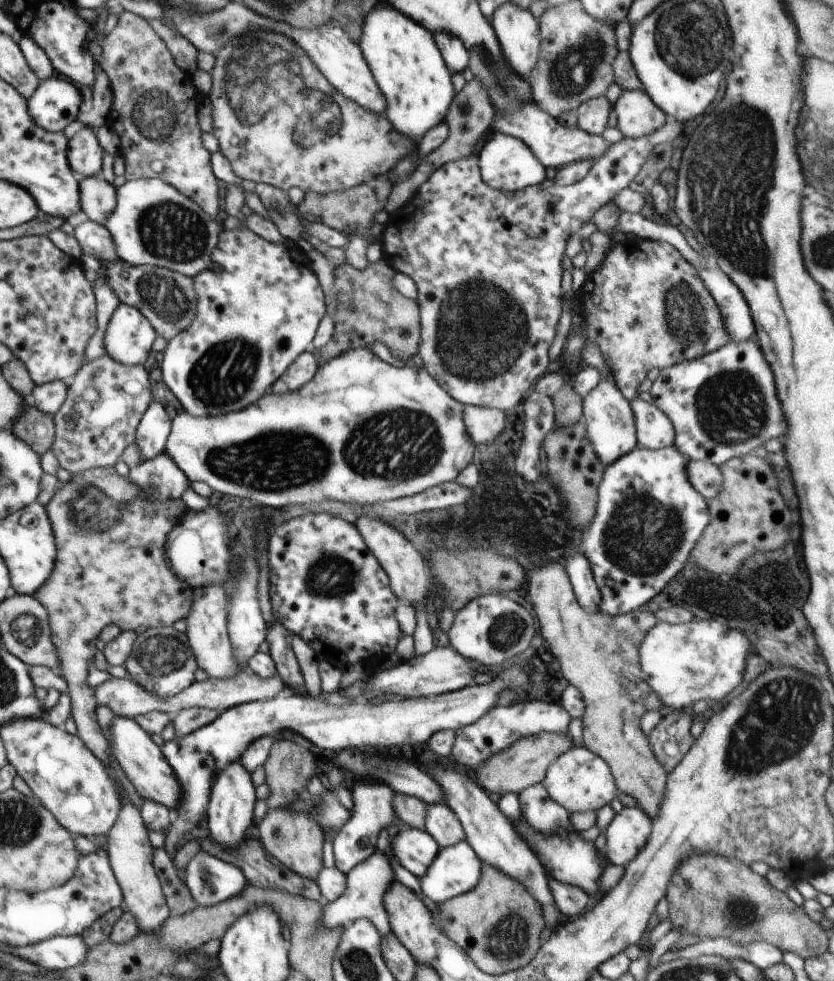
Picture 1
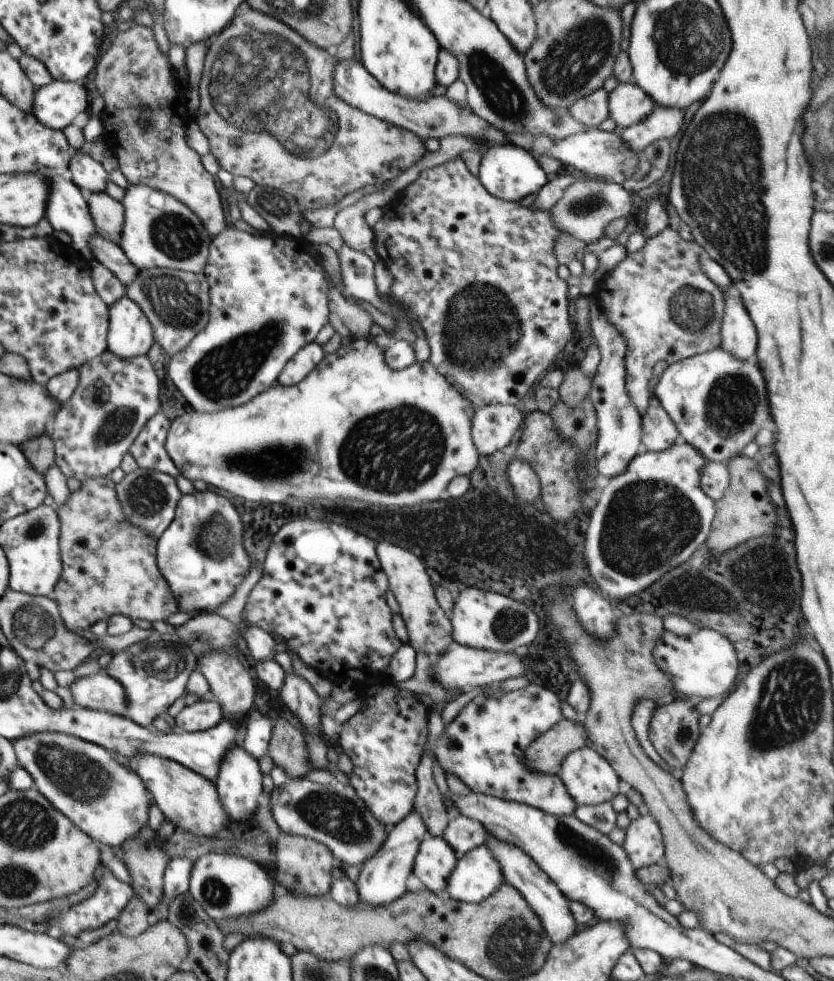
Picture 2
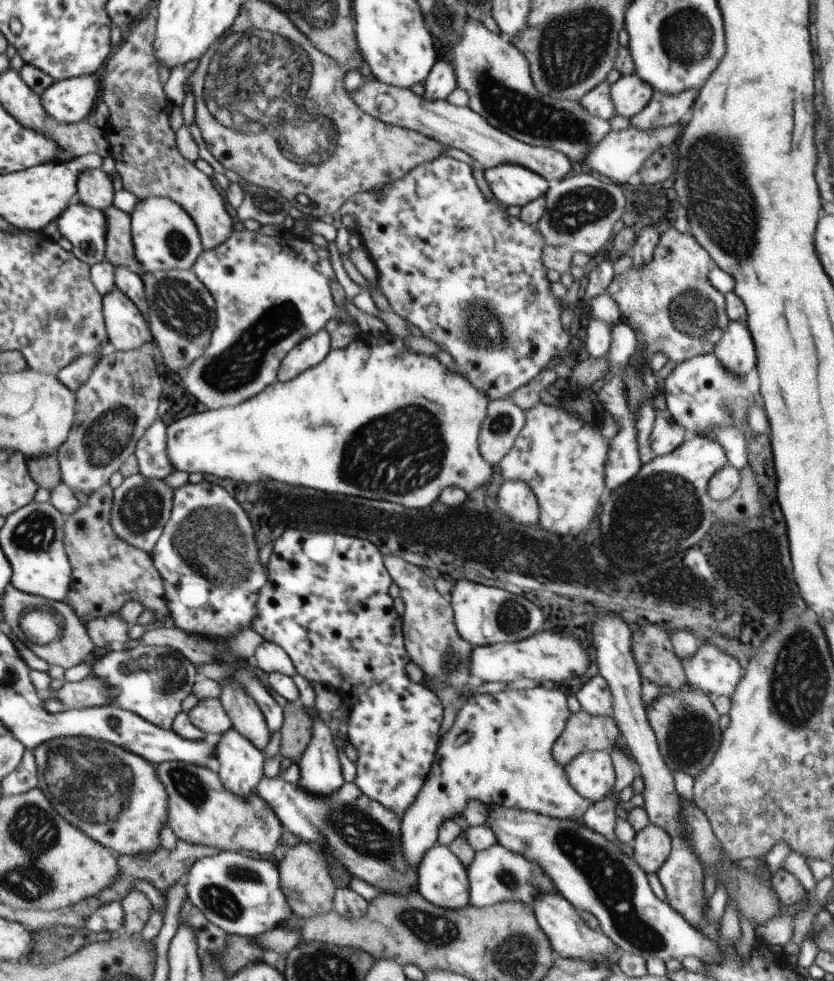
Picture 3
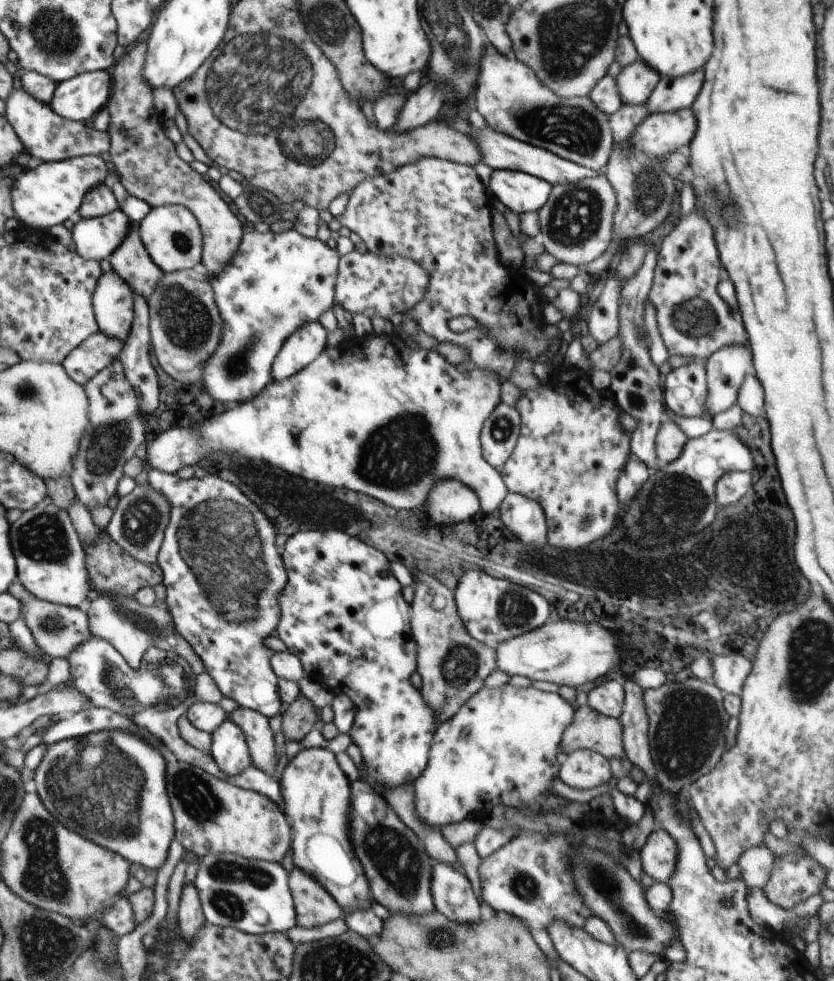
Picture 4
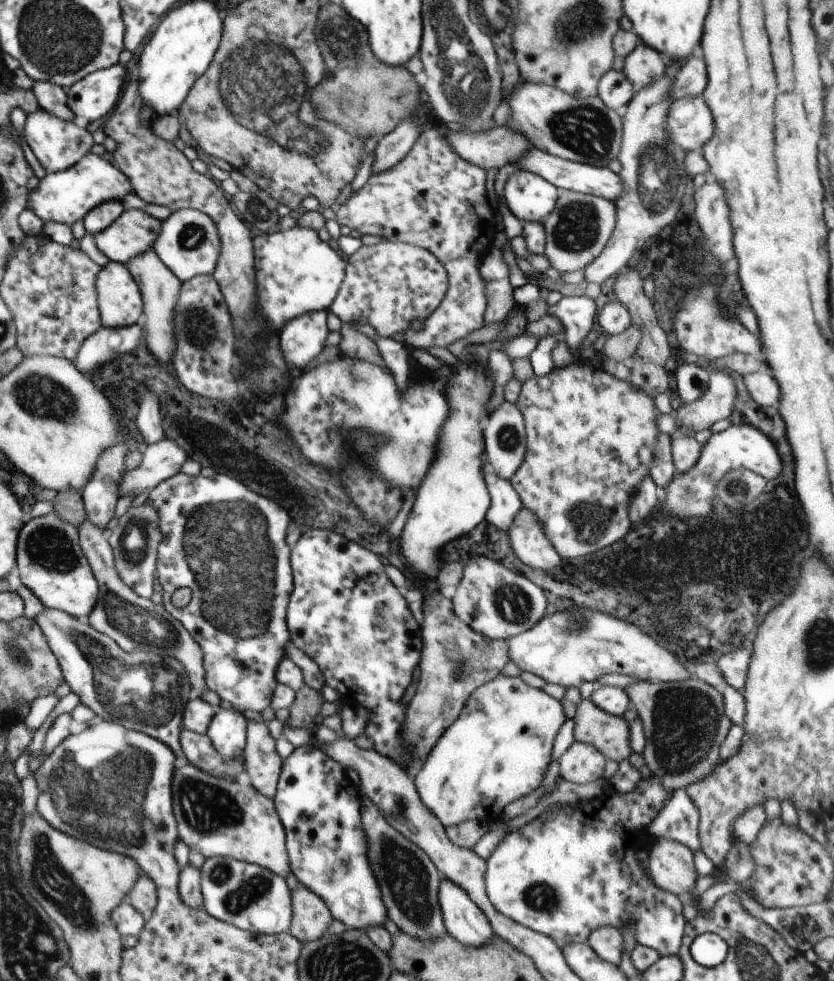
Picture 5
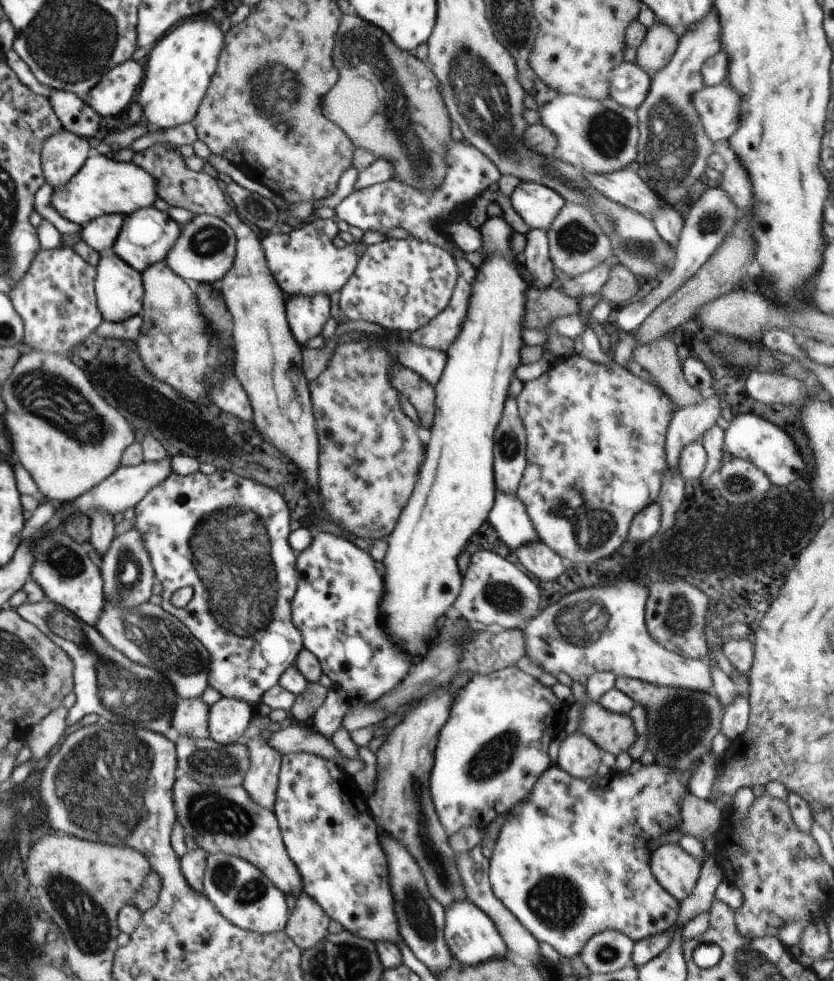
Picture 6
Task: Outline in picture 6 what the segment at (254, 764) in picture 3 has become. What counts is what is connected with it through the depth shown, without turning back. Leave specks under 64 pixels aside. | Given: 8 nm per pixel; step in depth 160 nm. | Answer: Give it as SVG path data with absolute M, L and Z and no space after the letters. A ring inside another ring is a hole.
M221 696L209 707L209 738L221 745L236 743L254 722L254 715L252 705L246 701Z

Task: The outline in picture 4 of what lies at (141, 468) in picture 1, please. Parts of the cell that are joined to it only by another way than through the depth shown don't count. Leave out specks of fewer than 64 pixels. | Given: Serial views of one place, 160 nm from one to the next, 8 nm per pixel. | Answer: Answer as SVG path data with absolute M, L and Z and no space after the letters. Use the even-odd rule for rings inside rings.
M136 485L132 492L119 498L114 514L108 526L104 529L110 538L122 547L131 557L144 564L157 562L157 556L165 537L169 523L170 507L167 500L148 486Z

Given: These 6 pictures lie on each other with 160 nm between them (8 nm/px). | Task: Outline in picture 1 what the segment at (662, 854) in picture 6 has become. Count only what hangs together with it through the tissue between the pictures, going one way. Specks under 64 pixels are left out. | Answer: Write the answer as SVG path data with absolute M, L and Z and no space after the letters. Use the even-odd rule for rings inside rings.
M624 807L604 830L607 838L605 856L612 865L626 866L646 846L652 832L653 820L640 808Z

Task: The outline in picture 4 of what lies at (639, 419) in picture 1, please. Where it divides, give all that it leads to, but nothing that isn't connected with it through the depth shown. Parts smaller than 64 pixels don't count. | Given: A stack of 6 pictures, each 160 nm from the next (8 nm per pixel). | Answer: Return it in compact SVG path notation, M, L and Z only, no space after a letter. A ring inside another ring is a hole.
M663 421L655 438L655 451L659 467L675 461L682 454L688 439L674 421Z

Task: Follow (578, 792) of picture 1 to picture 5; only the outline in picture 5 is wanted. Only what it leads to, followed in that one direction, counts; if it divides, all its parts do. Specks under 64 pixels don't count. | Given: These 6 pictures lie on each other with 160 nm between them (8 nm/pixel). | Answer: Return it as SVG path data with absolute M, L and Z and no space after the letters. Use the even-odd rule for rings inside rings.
M575 740L558 759L559 776L576 784L594 782L603 776L604 757L595 746Z

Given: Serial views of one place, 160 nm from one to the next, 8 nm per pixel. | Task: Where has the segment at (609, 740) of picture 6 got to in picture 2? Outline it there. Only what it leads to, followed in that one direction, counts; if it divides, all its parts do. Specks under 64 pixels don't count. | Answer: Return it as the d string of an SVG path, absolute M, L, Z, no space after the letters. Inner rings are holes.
M562 719L560 723L550 728L549 732L544 732L538 736L528 748L526 748L525 762L530 770L534 770L536 774L548 774L548 776L559 775L562 762L572 752L587 747L586 730L582 719L572 722L572 720Z

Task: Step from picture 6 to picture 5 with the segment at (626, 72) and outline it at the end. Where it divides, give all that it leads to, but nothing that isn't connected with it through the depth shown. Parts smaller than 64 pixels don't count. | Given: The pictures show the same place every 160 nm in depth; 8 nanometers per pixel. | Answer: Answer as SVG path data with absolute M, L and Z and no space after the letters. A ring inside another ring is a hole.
M610 69L599 80L598 94L608 108L622 112L636 93L632 83L622 71Z

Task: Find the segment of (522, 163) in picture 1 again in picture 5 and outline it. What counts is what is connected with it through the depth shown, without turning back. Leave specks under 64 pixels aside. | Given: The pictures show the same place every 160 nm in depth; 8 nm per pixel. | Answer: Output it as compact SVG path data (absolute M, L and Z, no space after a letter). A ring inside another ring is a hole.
M530 171L515 172L504 188L504 200L515 225L542 222L555 210L558 199L557 188Z

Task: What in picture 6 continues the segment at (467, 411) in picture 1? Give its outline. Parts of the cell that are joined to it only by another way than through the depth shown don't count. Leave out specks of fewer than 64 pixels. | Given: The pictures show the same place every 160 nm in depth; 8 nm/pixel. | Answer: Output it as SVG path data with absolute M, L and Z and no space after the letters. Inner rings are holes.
M513 398L506 400L504 416L494 434L495 488L515 494L527 465L526 431Z

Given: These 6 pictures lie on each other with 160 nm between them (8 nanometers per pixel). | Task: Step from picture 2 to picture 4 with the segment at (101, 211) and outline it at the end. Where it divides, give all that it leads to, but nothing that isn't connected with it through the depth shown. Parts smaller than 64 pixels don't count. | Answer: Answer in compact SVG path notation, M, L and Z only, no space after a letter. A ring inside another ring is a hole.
M131 222L128 236L111 254L110 262L134 293L148 300L165 273L150 258L138 229L139 225Z

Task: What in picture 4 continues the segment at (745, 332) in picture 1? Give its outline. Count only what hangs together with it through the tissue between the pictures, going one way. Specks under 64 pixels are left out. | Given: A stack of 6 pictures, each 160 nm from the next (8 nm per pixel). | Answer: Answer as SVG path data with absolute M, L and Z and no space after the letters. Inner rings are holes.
M746 346L722 347L710 355L707 370L705 414L712 419L737 402L738 391L752 360L744 354Z

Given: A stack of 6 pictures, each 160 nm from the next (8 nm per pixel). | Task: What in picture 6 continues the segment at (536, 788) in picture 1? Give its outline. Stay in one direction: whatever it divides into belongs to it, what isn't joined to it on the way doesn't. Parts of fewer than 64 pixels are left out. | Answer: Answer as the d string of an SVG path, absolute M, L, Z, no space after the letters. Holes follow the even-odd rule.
M517 665L503 668L502 670L493 672L491 675L474 675L455 696L456 699L453 700L452 706L450 707L448 720L439 732L437 747L434 751L434 764L429 778L432 802L448 837L464 827L475 826L483 829L484 826L492 823L496 816L508 814L516 803L522 801L525 796L529 794L536 784L538 777L552 765L550 756L548 755L548 746L550 746L553 738L563 730L566 724L566 714L569 710L568 703L558 699L556 695L554 695L551 687L543 685L538 679L522 672Z

